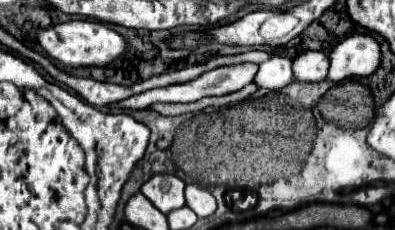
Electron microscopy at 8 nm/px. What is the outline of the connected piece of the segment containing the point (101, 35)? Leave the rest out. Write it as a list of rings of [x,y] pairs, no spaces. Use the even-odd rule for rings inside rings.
[[[92,20],[64,22],[64,24],[50,26],[46,30],[40,30],[38,42],[48,52],[48,56],[52,56],[54,60],[58,60],[66,66],[76,66],[76,68],[106,66],[128,50],[128,40],[122,34],[118,34],[116,30],[112,30],[100,22],[92,22]]]

